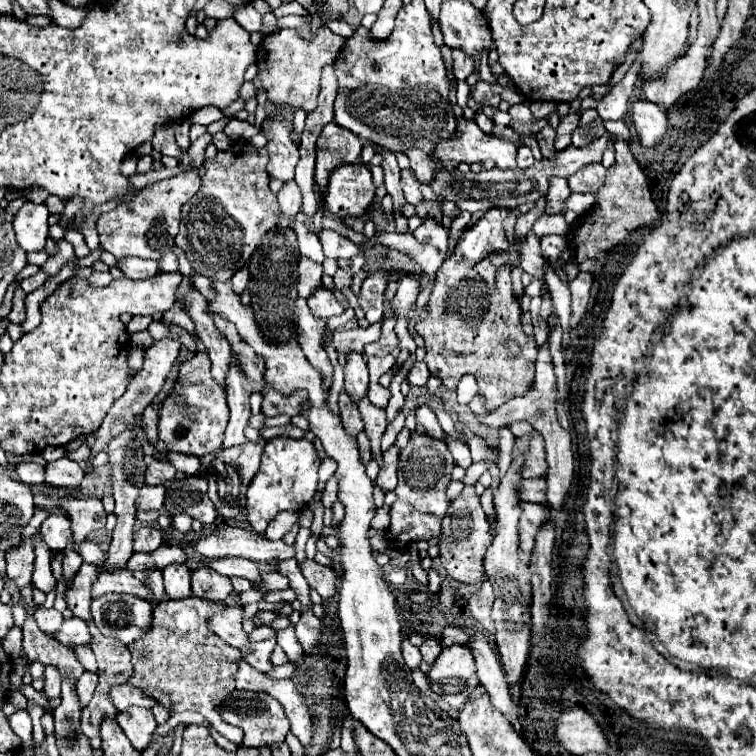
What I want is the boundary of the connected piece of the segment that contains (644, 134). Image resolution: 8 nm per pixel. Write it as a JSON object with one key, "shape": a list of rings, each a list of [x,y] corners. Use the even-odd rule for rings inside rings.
{"shape":[[[636,100],[630,108],[630,114],[632,122],[636,124],[636,134],[640,136],[644,148],[652,148],[668,132],[666,112],[648,100]]]}

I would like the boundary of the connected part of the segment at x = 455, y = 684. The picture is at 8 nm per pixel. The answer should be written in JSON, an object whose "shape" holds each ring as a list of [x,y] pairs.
{"shape":[[[466,646],[444,648],[428,668],[426,678],[434,694],[442,696],[454,710],[460,710],[468,700],[466,696],[470,696],[472,688],[478,684],[472,652]]]}

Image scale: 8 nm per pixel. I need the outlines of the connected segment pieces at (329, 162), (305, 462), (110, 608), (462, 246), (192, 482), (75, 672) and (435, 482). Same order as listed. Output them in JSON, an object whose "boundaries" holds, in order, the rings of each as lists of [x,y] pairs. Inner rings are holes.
{"boundaries":[[[[330,122],[320,138],[318,138],[318,156],[316,156],[316,174],[314,182],[320,194],[326,194],[326,182],[330,178],[330,170],[358,162],[362,150],[360,138],[354,138],[350,130],[342,130],[342,126]]],[[[272,438],[266,442],[266,450],[262,452],[262,464],[252,484],[248,486],[248,504],[246,514],[248,522],[258,534],[264,534],[268,522],[284,510],[300,512],[314,496],[318,488],[318,468],[320,456],[312,442],[308,440],[292,440],[292,438]]],[[[104,594],[100,598],[94,598],[90,612],[98,630],[110,638],[118,638],[122,644],[130,644],[138,638],[144,638],[152,622],[152,604],[128,594]]],[[[492,208],[460,236],[454,252],[436,272],[434,288],[428,300],[428,316],[416,324],[416,332],[424,338],[424,362],[430,374],[442,378],[448,390],[454,390],[466,372],[474,374],[478,394],[484,398],[484,406],[488,410],[494,410],[510,398],[522,396],[530,390],[538,354],[534,338],[524,334],[520,324],[522,310],[512,292],[510,266],[502,266],[502,270],[498,270],[494,286],[486,286],[486,282],[482,282],[482,278],[474,272],[474,266],[482,262],[482,258],[492,252],[502,254],[502,250],[508,250],[508,240],[502,230],[506,214],[506,208]],[[508,338],[519,346],[518,358],[510,358],[506,354],[504,342]]],[[[184,476],[184,478],[176,478],[174,482],[170,482],[170,484],[166,486],[164,514],[172,518],[174,514],[182,514],[182,512],[184,512],[184,514],[190,514],[192,518],[200,520],[202,524],[212,524],[212,522],[216,520],[218,512],[216,512],[214,504],[210,502],[206,490],[208,490],[208,482],[206,482],[204,476]]],[[[34,612],[28,614],[24,628],[24,654],[30,660],[42,662],[42,664],[52,664],[58,668],[58,672],[62,676],[70,676],[70,678],[80,678],[84,674],[84,666],[76,660],[74,652],[66,646],[62,646],[60,642],[56,642],[54,638],[50,638],[48,634],[42,634],[34,622]]],[[[428,438],[428,442],[420,448],[414,448],[410,444],[402,454],[398,462],[398,486],[396,486],[396,502],[390,506],[390,528],[386,531],[388,536],[398,534],[396,543],[405,546],[405,541],[414,542],[417,540],[428,541],[432,537],[439,537],[441,534],[441,522],[450,506],[450,500],[446,496],[446,488],[450,484],[452,468],[456,466],[448,446],[444,440]]]]}

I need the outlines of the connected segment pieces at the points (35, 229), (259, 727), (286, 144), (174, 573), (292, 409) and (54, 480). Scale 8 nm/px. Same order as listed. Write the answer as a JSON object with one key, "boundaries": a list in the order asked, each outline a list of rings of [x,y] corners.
{"boundaries":[[[[26,202],[14,220],[16,240],[24,252],[38,252],[46,244],[48,236],[48,208],[44,204]]],[[[234,690],[228,694],[222,702],[222,720],[232,726],[240,726],[244,730],[244,746],[246,748],[262,748],[262,746],[274,746],[284,742],[286,734],[290,732],[290,722],[284,714],[284,708],[278,700],[274,700],[268,694],[238,694]]],[[[266,120],[262,126],[262,132],[270,138],[268,142],[268,154],[270,162],[266,166],[266,172],[270,178],[288,182],[294,178],[294,168],[300,160],[298,146],[290,140],[292,122],[290,120]]],[[[174,564],[174,566],[166,566],[162,570],[164,574],[164,588],[166,594],[174,600],[186,598],[192,594],[190,590],[190,568],[186,564]]],[[[266,390],[262,392],[262,412],[266,416],[278,416],[278,414],[288,414],[296,416],[300,414],[300,404],[306,402],[306,392],[294,392],[292,396],[282,396],[276,390]]],[[[60,458],[54,462],[46,464],[46,484],[56,486],[56,488],[66,488],[66,486],[78,486],[86,472],[70,458]]]]}

